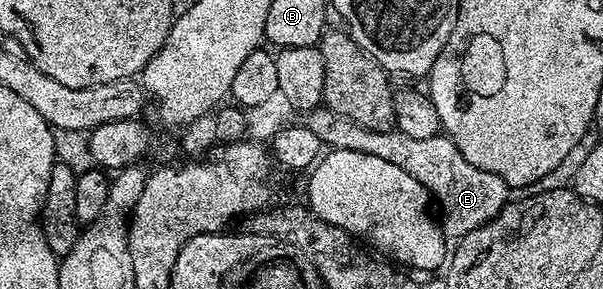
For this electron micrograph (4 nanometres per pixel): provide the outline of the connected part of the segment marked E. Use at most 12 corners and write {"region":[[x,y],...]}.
{"region":[[327,105],[302,126],[325,148],[373,154],[438,199],[445,238],[488,223],[508,183],[445,135],[375,131]]}

